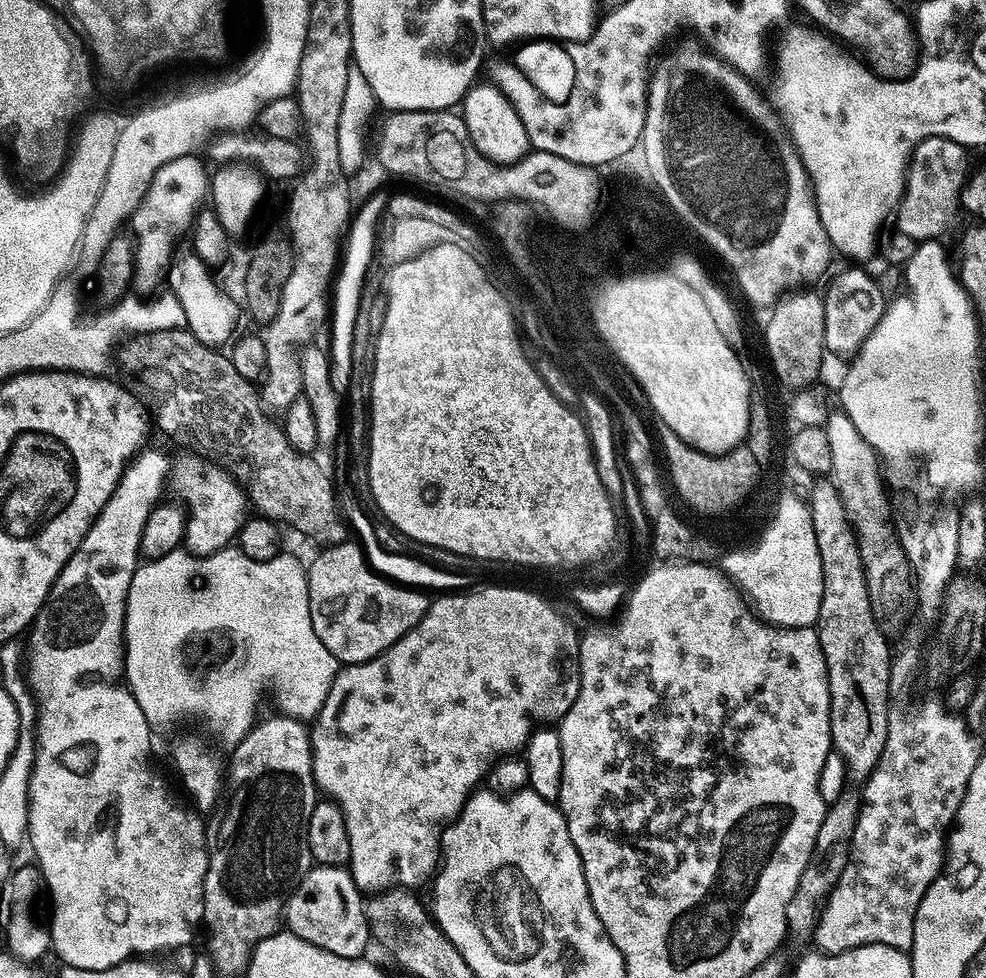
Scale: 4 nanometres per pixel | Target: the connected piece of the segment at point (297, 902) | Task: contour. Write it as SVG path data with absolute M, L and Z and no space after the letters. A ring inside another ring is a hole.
M322 864L312 866L299 880L300 877L291 889L293 892L286 896L282 920L287 931L330 954L351 960L363 957L370 943L366 900L360 897L361 889L352 881L351 871L344 866Z

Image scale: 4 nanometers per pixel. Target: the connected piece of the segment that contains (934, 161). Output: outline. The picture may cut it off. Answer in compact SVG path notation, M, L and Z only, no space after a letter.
M931 136L916 146L905 173L904 194L896 208L897 231L906 234L907 237L914 238L918 242L928 242L924 240L932 240L947 230L960 208L960 192L964 187L967 173L965 155L967 153L963 145L941 136Z

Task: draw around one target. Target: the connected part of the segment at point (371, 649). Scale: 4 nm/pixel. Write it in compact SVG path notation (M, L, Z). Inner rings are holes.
M356 542L333 544L320 550L306 568L308 613L314 634L318 634L322 646L344 666L373 660L394 646L394 642L418 626L430 603L429 597L373 570L363 551Z

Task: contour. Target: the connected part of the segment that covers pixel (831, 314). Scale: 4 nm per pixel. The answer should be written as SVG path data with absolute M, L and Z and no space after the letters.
M852 266L845 272L840 272L828 284L828 292L824 297L824 346L829 353L837 352L845 358L851 357L860 351L861 346L870 338L870 334L878 326L878 322L884 317L886 305L884 305L884 292L880 284L868 272L863 272L863 267Z

